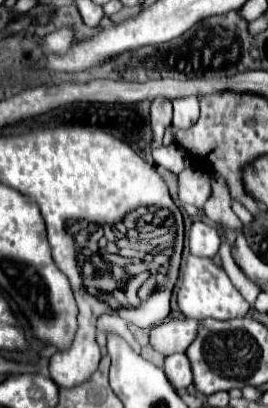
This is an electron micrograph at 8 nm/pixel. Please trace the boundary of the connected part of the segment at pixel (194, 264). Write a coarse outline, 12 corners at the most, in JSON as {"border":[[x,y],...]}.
{"border":[[189,254],[175,290],[187,318],[243,318],[251,304],[209,258]]}

